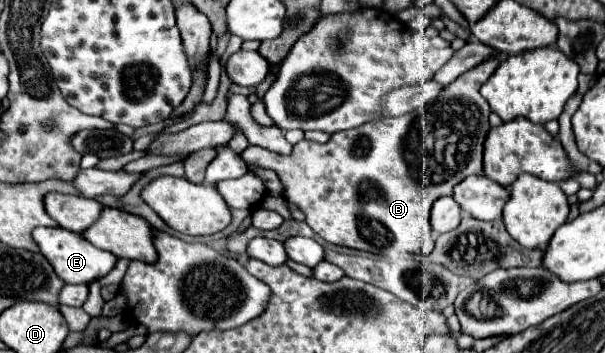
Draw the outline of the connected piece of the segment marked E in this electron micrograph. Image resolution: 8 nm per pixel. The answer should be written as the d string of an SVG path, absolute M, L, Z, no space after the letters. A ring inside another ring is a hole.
M37 227L33 231L33 239L35 239L39 251L43 253L43 257L53 265L55 273L65 283L91 283L91 281L97 281L103 275L107 275L117 263L117 257L113 257L111 253L89 245L81 235L71 233L67 229L61 229L61 227L55 227L55 229Z

